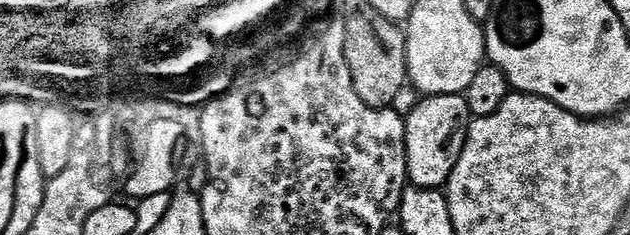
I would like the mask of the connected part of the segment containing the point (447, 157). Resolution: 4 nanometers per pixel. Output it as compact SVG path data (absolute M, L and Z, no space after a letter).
M463 95L424 96L423 102L405 120L405 151L407 152L407 179L417 189L438 189L446 186L453 167L465 147L467 129L473 116Z

